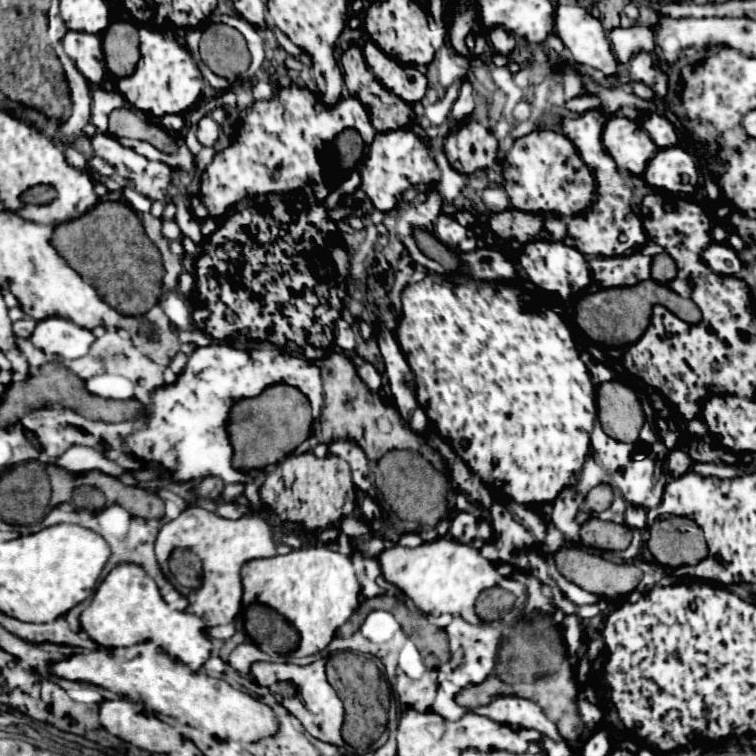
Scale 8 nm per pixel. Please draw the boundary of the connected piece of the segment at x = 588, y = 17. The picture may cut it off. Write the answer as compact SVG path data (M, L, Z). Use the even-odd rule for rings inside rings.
M575 3L557 5L557 9L555 9L555 35L563 41L563 45L569 49L569 53L573 55L573 59L577 63L599 69L605 75L615 75L617 73L617 59L611 51L607 33L601 27L601 21L595 19L585 7L579 7Z

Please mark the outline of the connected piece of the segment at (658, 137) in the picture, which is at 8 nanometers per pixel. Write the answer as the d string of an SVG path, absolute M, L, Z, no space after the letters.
M647 113L641 117L641 127L651 135L653 143L663 149L663 147L673 147L679 143L677 131L675 127L669 123L669 119L665 119L663 115L657 113Z

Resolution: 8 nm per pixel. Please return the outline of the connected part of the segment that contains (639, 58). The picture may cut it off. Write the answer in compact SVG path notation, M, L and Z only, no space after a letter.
M637 53L629 63L627 69L633 81L641 81L645 85L653 85L655 81L655 63L649 53Z

